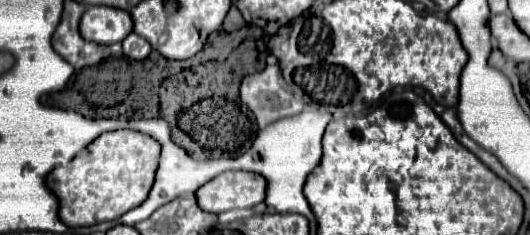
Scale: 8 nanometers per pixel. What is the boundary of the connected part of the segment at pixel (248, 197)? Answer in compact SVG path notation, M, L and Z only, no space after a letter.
M222 172L204 184L196 198L206 212L226 212L230 208L254 208L264 202L268 182L254 172Z

